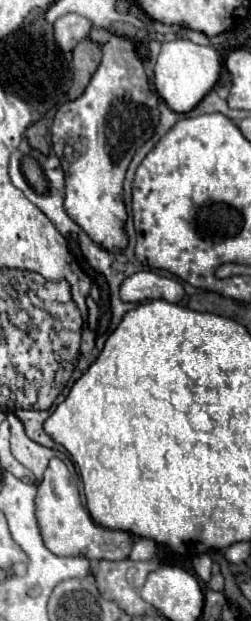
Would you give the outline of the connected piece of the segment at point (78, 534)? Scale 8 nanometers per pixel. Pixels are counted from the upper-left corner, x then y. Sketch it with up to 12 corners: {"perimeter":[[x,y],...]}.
{"perimeter":[[52,458],[36,520],[56,556],[124,560],[132,536],[98,526]]}

